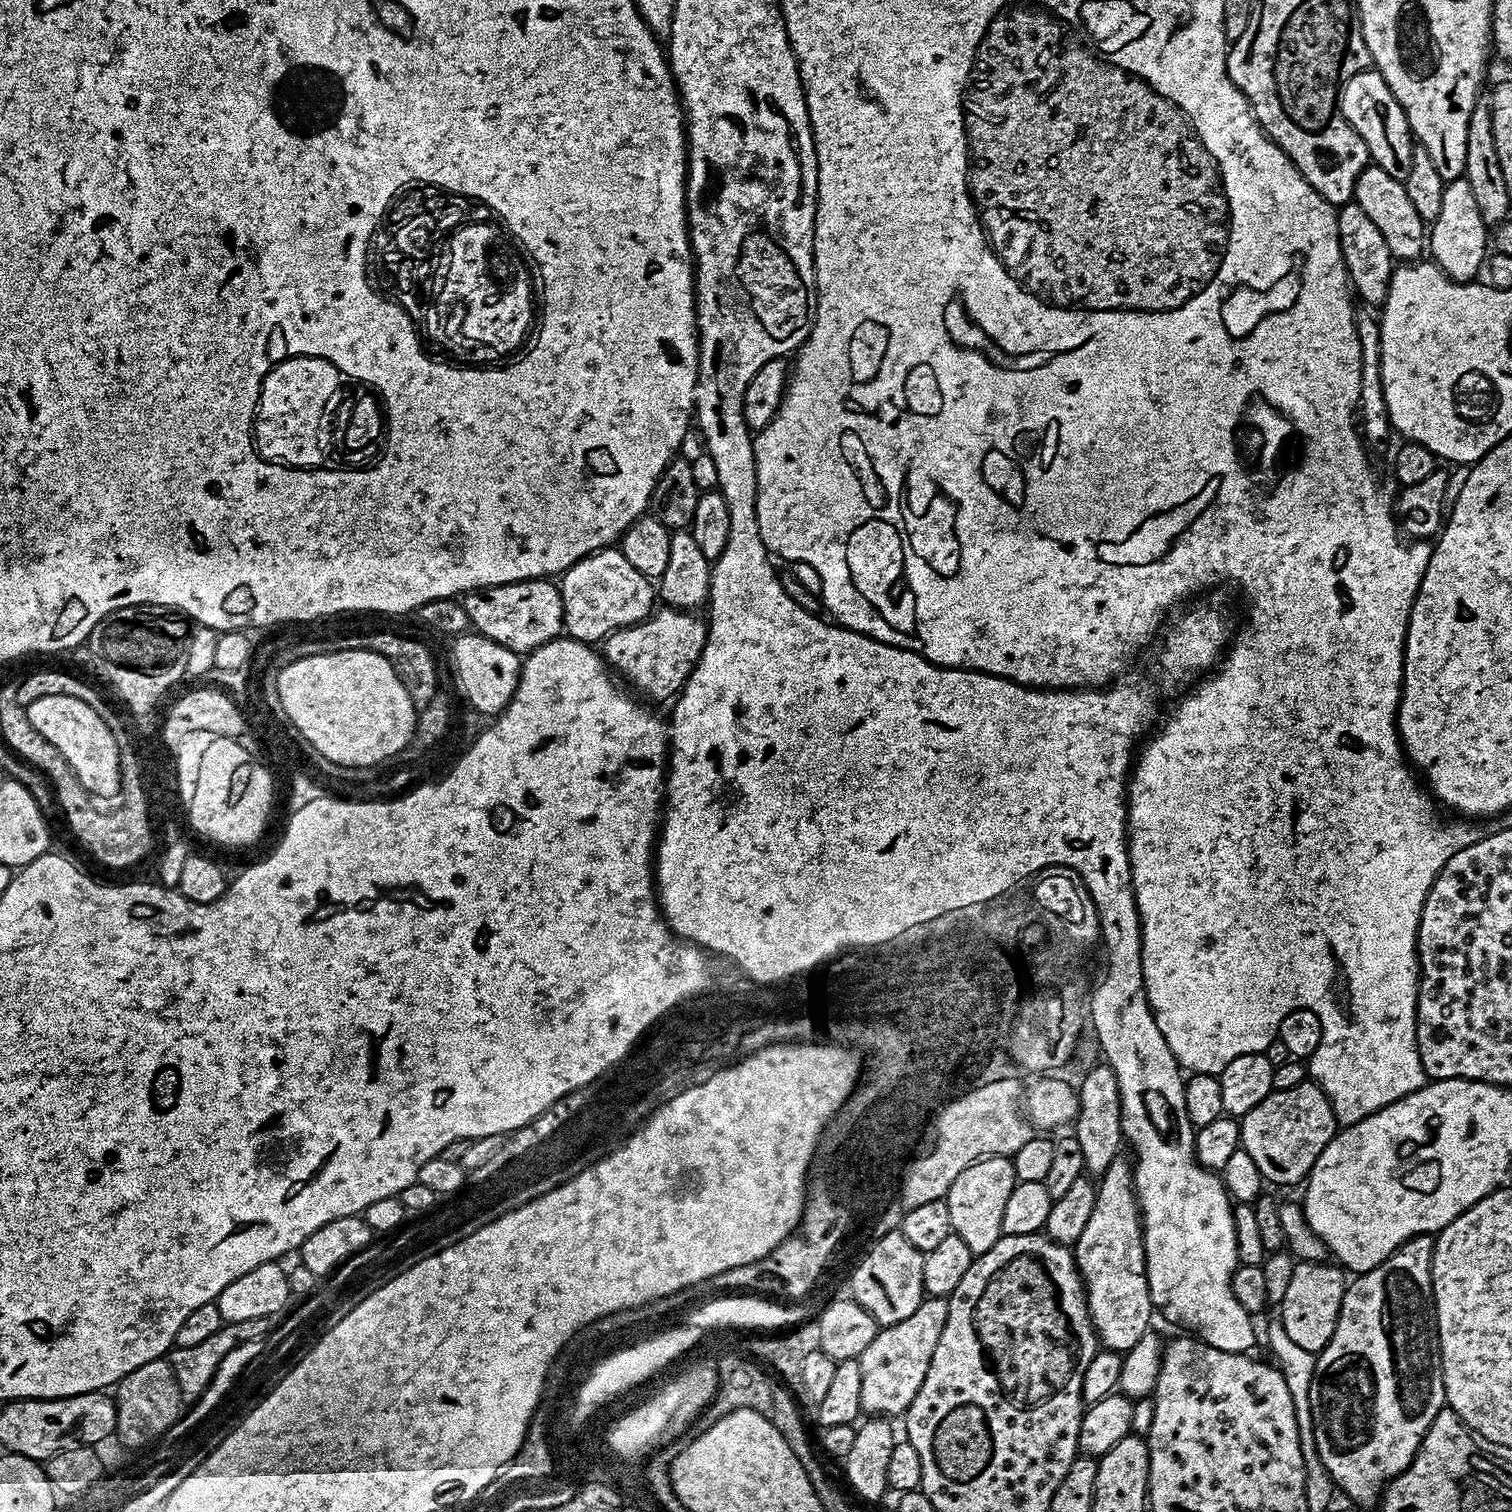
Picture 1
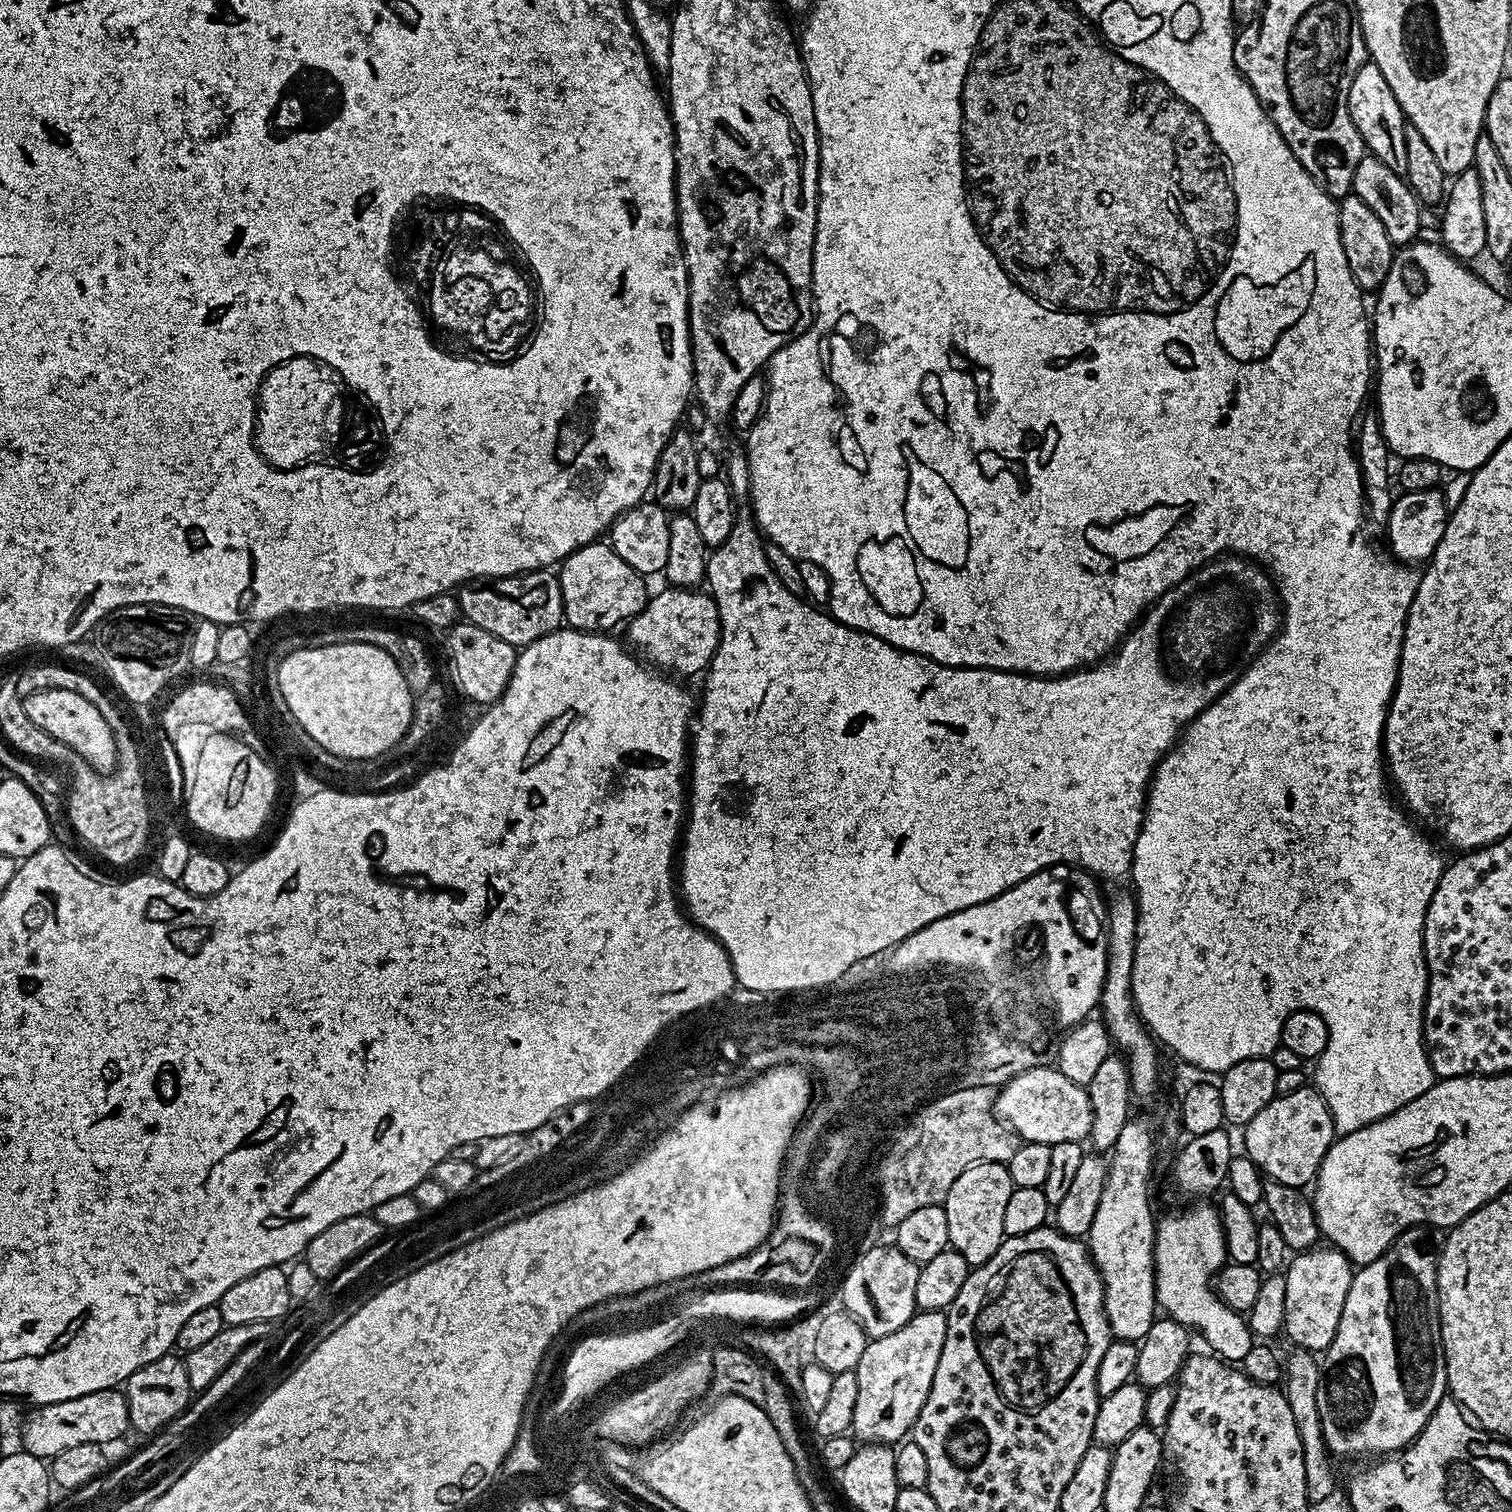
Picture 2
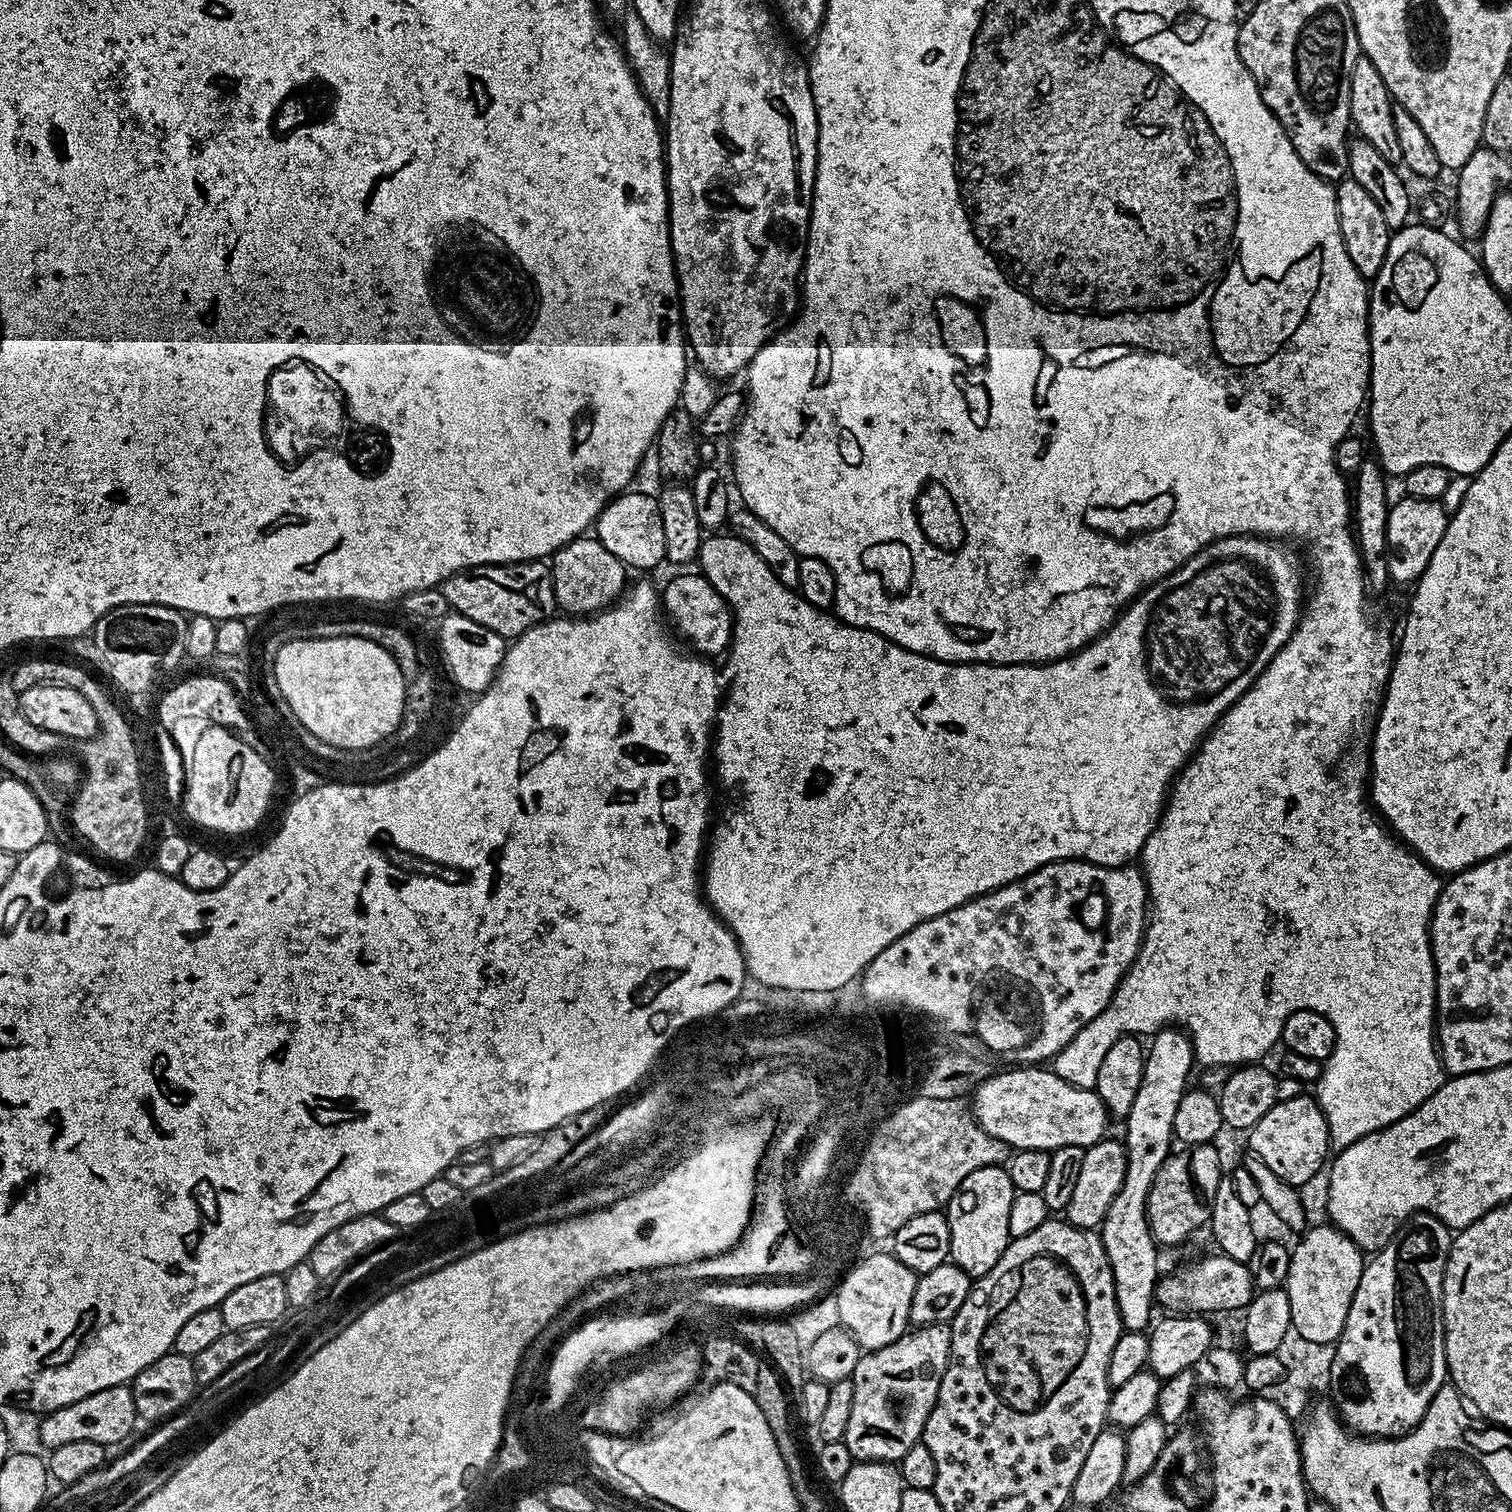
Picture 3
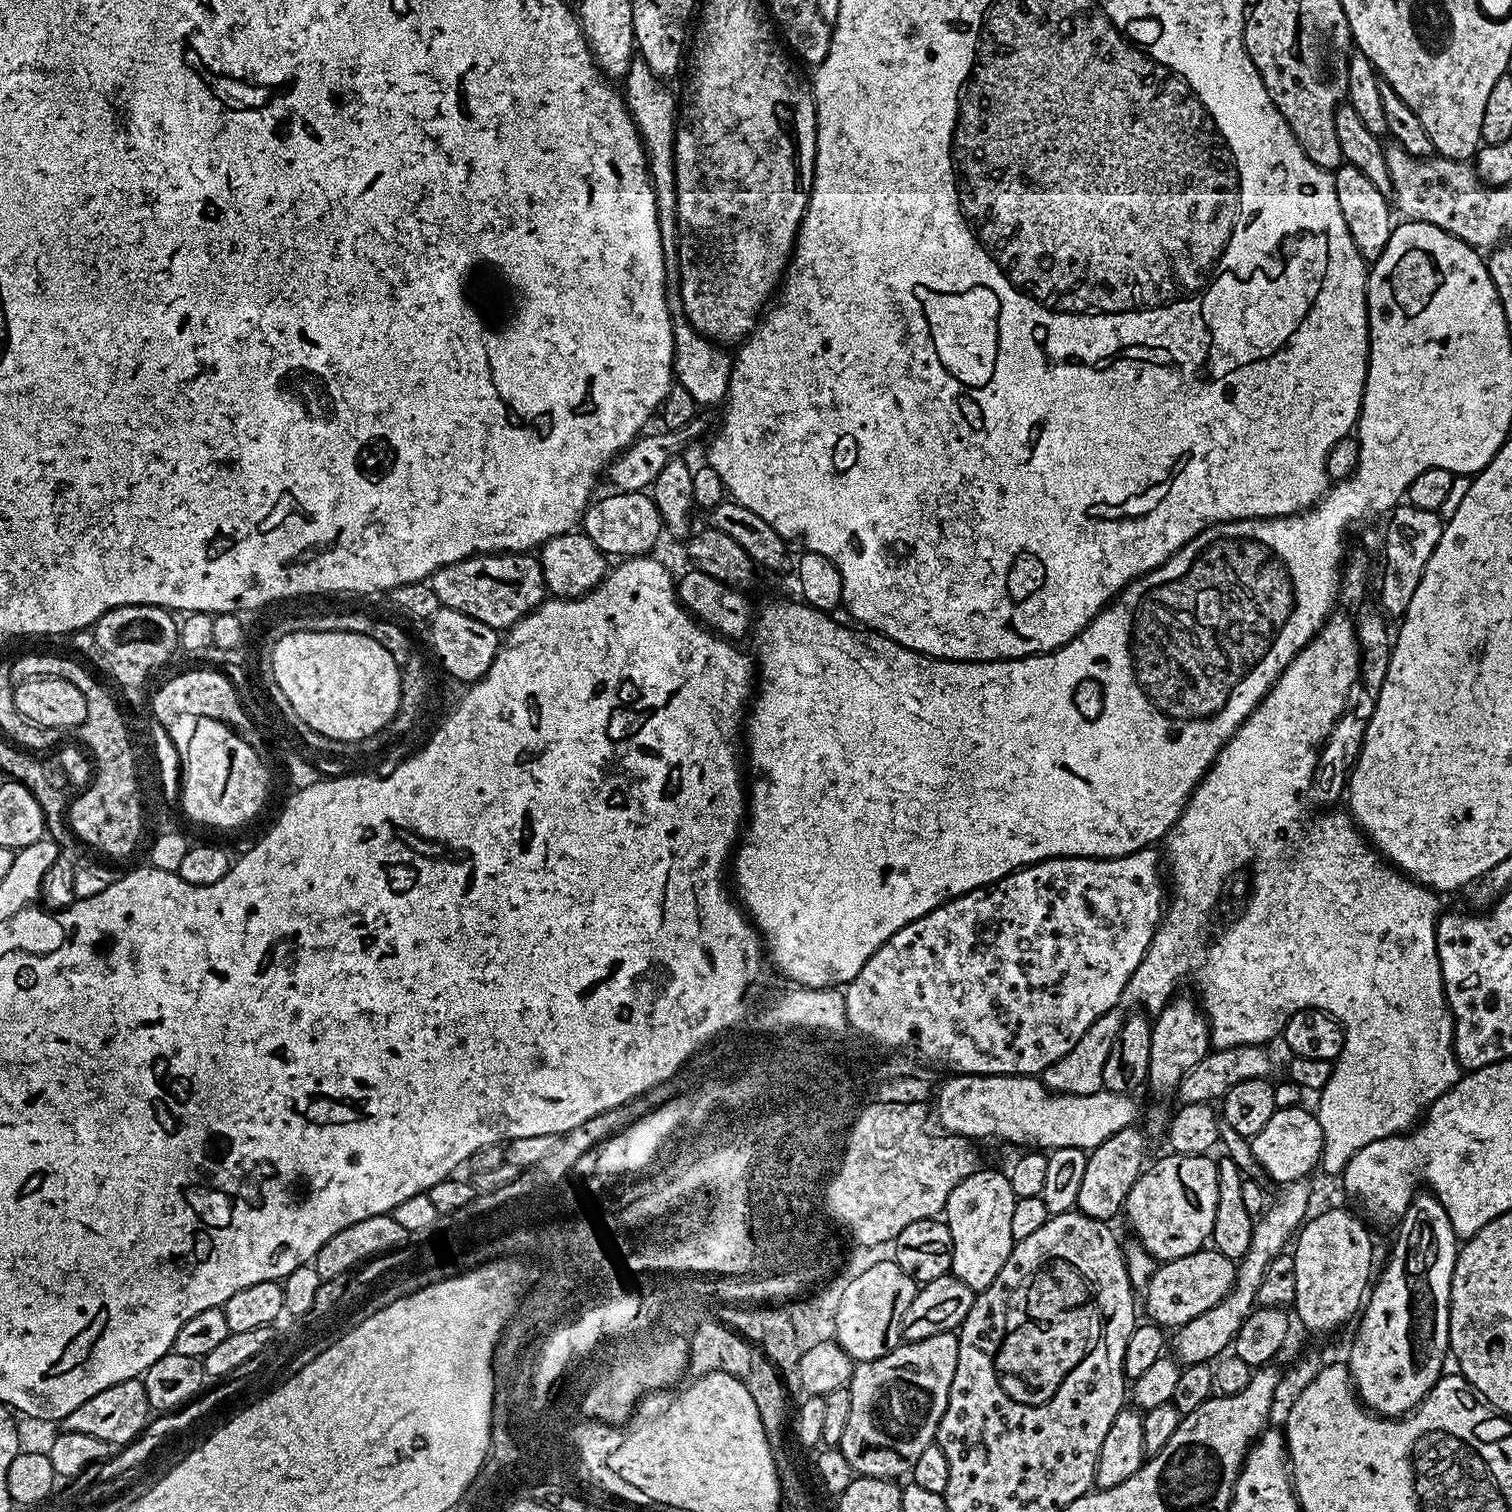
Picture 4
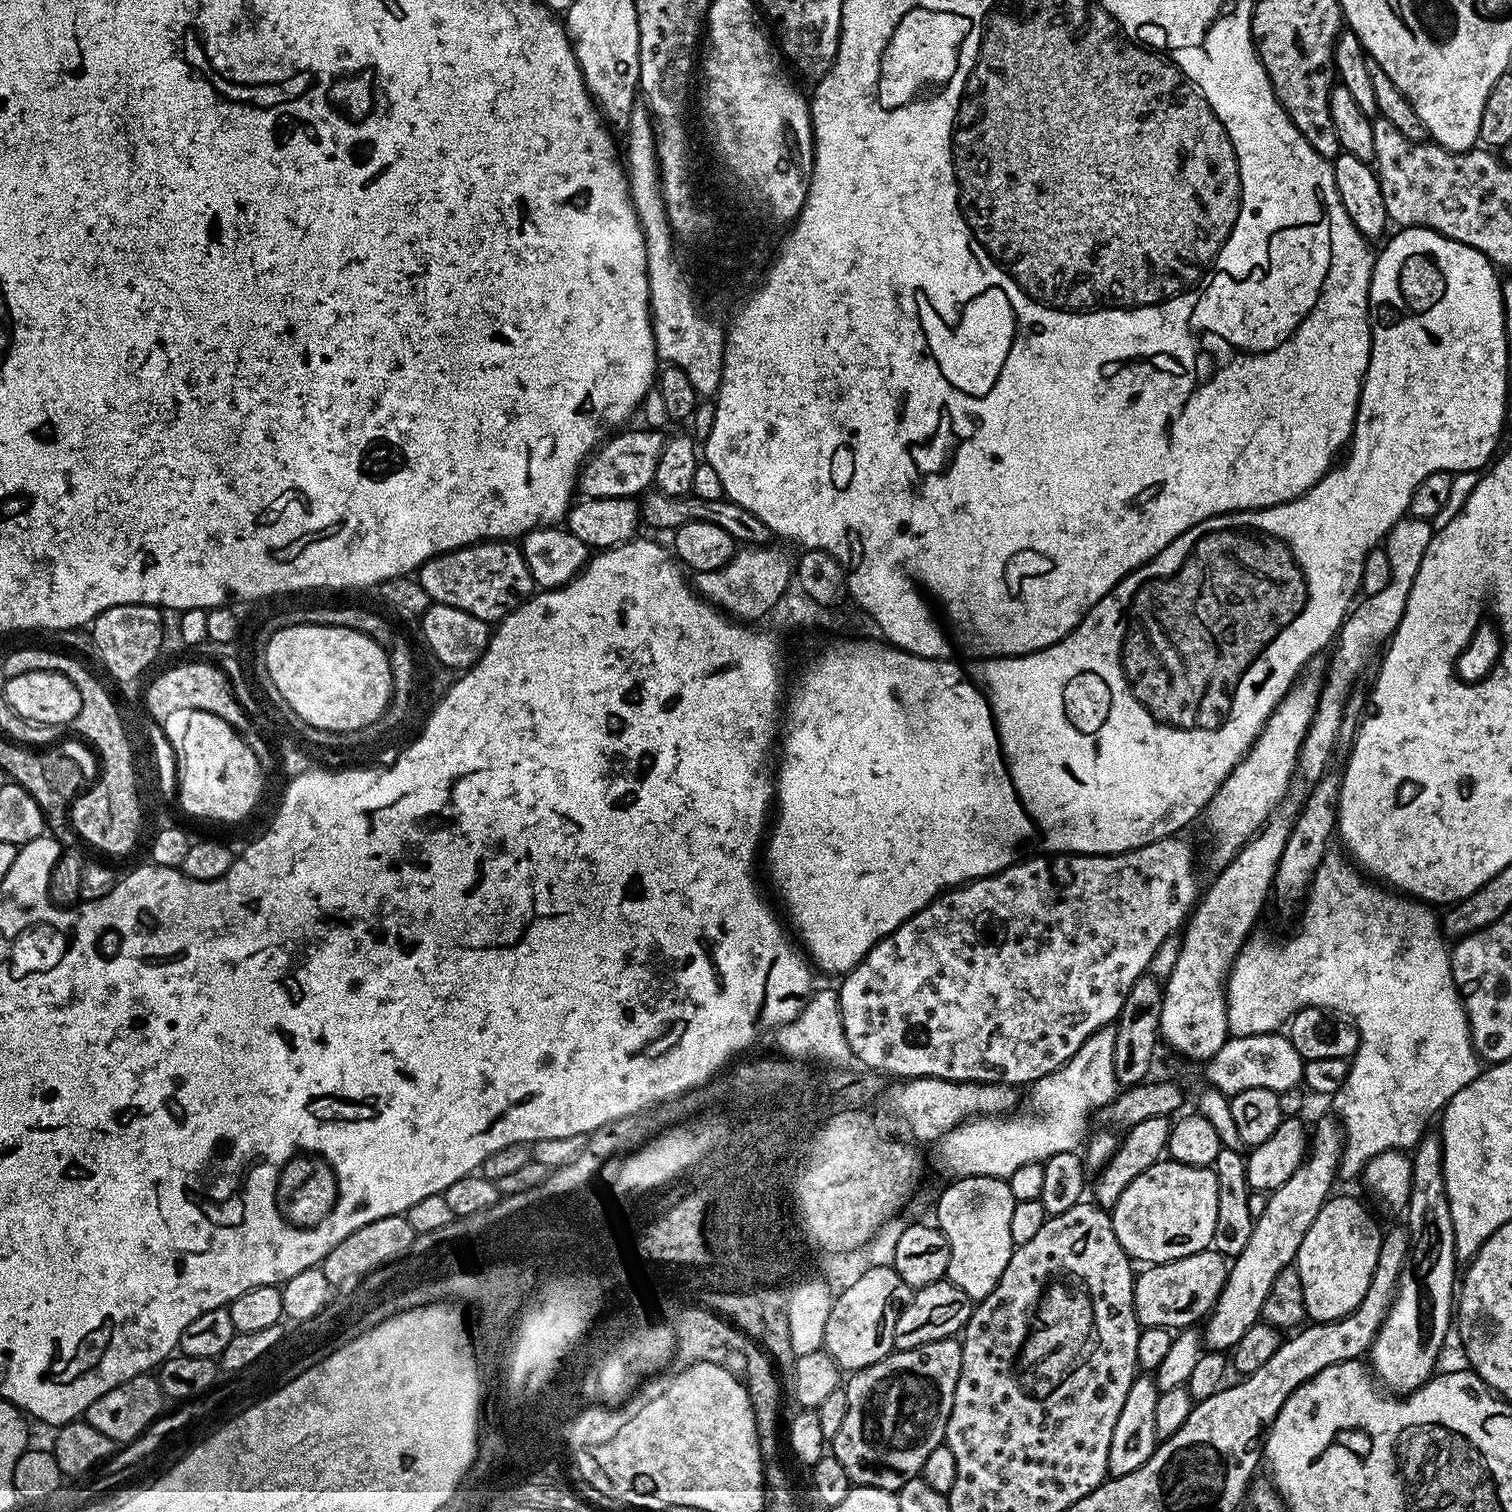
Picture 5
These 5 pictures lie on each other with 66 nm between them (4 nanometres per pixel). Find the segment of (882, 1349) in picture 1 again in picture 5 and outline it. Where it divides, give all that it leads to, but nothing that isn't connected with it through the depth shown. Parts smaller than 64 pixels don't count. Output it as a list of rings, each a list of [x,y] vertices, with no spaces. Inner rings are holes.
[[[949,1338],[947,1340],[926,1342],[922,1346],[911,1348],[905,1352],[893,1351],[884,1360],[878,1361],[877,1364],[866,1366],[847,1377],[846,1387],[844,1388],[844,1393],[846,1394],[846,1419],[844,1419],[842,1426],[838,1429],[838,1434],[830,1441],[830,1452],[831,1455],[838,1458],[838,1462],[842,1462],[842,1467],[845,1468],[846,1474],[851,1478],[853,1485],[865,1484],[866,1486],[874,1486],[875,1488],[898,1493],[907,1480],[919,1477],[923,1473],[926,1458],[930,1458],[930,1454],[934,1454],[936,1447],[944,1443],[946,1422],[950,1418],[950,1410],[954,1406],[954,1390],[958,1386],[958,1374],[961,1370],[962,1343],[959,1339]]]

